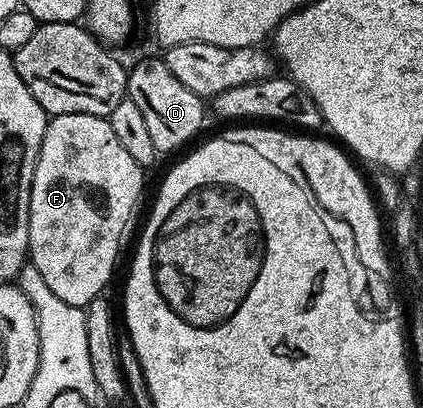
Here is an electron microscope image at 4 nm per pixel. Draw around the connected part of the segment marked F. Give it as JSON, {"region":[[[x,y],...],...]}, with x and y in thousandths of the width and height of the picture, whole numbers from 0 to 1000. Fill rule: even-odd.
{"region":[[[135,279],[113,297],[69,480],[64,610],[71,650],[97,667],[97,686],[106,686],[128,721],[154,735],[154,745],[201,755],[260,696],[272,672],[272,640],[281,632],[281,591],[338,475],[338,426],[340,409],[329,407],[305,373],[296,373],[253,289],[208,279]]]}

